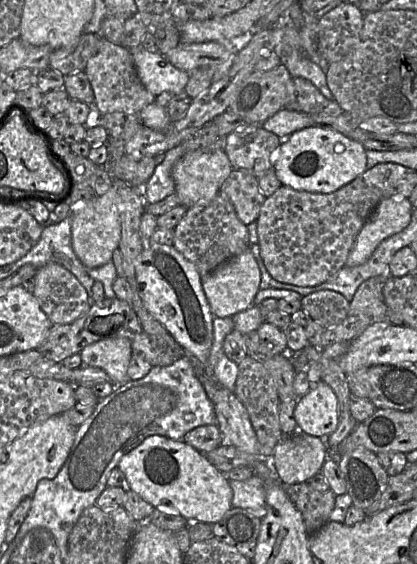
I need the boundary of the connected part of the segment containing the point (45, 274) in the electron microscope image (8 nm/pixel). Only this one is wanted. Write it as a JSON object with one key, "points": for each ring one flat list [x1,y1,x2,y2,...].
{"points":[[47,263,38,268,34,282,32,294,53,325,72,323,84,315,92,303,79,280,59,264]]}

